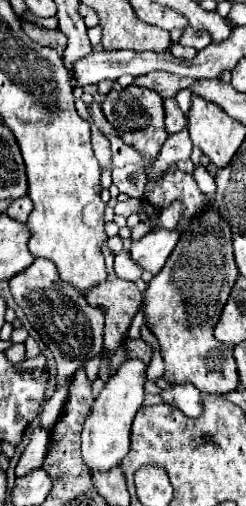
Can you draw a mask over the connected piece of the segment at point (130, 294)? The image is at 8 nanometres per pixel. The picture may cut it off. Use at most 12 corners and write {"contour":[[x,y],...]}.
{"contour":[[112,270],[88,292],[90,306],[104,308],[104,352],[114,352],[142,304],[134,282]]}

